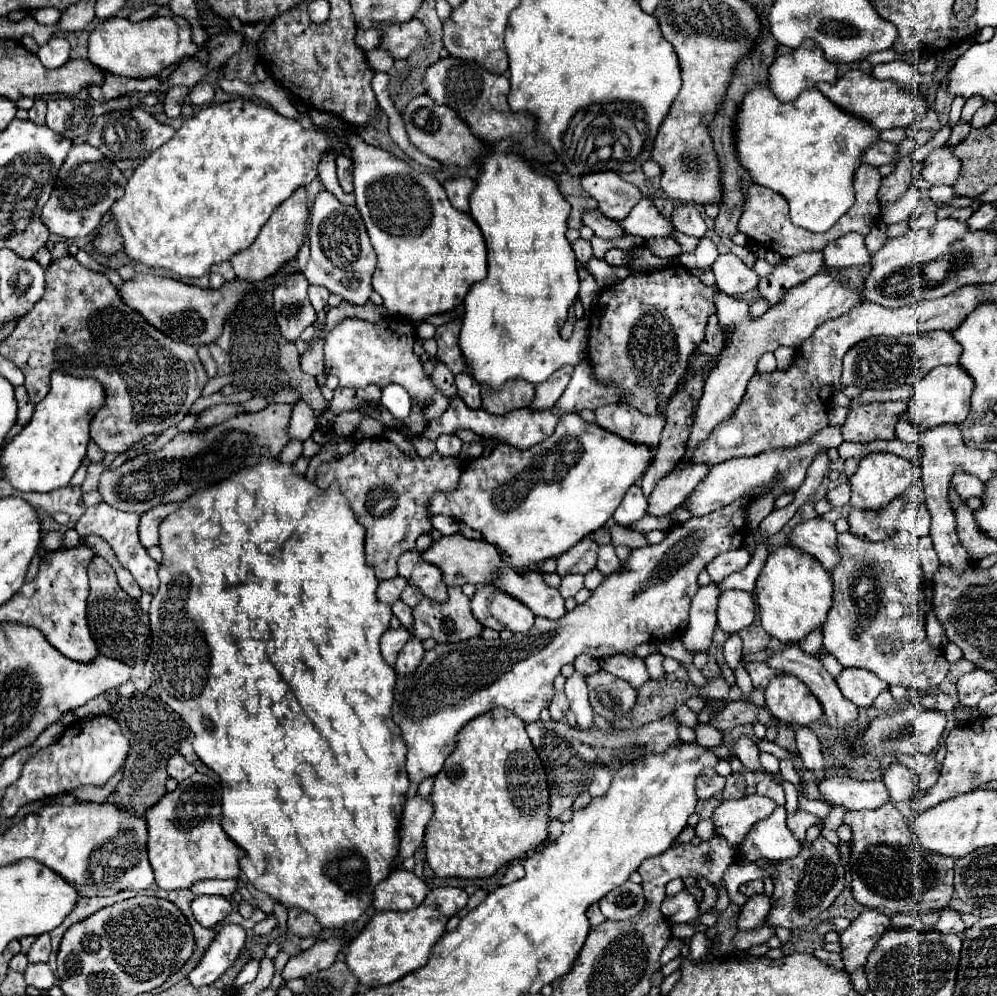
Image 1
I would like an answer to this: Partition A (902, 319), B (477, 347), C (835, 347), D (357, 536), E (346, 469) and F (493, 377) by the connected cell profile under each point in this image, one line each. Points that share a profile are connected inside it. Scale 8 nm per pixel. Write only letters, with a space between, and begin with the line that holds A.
A C
B F
D
E

